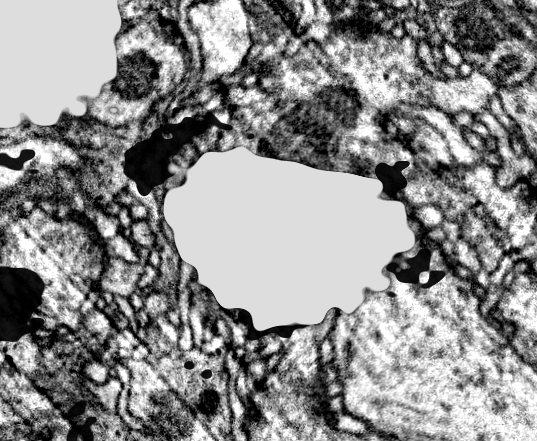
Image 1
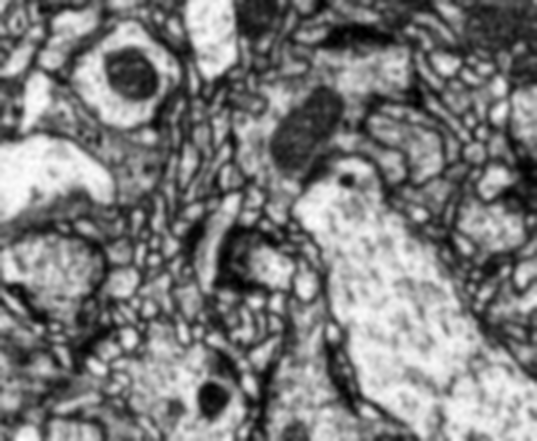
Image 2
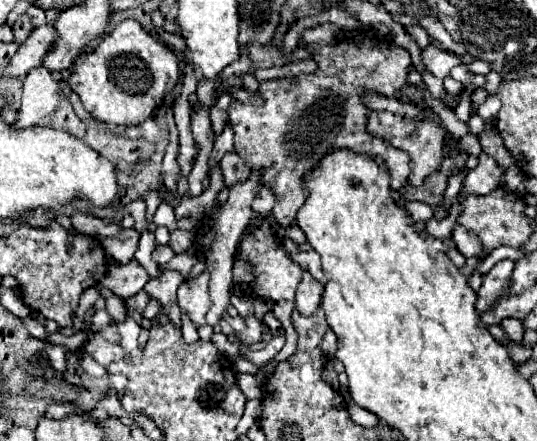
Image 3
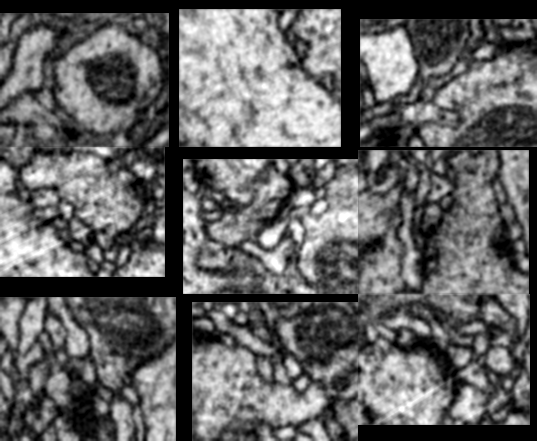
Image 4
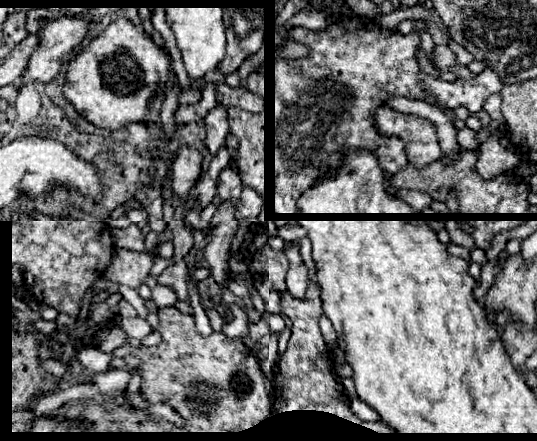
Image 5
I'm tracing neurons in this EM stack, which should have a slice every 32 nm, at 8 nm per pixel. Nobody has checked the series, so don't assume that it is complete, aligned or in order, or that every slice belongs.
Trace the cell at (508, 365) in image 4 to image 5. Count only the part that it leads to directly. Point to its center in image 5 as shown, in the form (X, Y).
(157, 223)

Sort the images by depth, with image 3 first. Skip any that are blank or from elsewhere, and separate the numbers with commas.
3, 2, 5, 1, 4

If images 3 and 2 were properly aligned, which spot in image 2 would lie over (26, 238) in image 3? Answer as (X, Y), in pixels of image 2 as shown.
(31, 248)

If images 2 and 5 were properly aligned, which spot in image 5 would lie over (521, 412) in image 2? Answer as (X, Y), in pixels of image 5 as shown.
(512, 421)

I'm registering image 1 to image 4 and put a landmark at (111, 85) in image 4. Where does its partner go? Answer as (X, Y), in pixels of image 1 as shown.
(130, 81)

